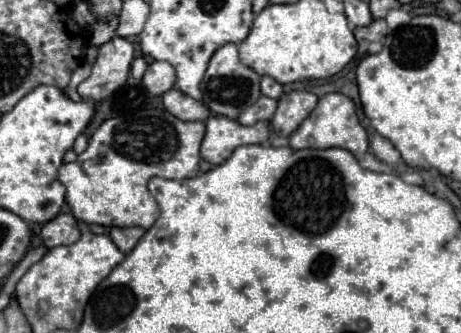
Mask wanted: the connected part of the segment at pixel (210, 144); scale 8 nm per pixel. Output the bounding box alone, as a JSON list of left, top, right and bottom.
[201,116,269,164]

